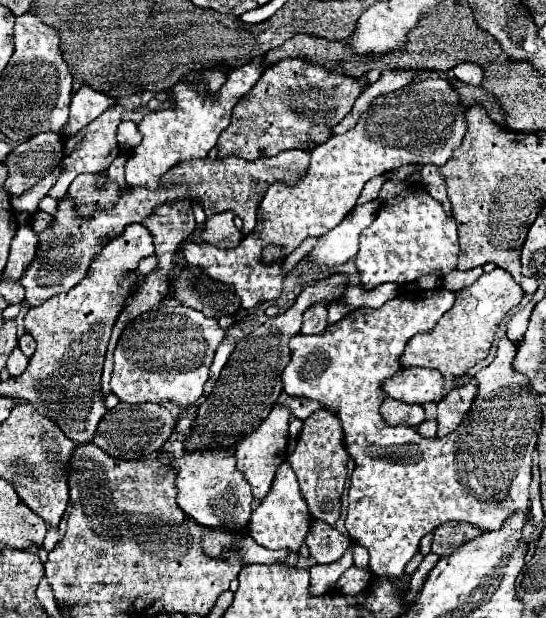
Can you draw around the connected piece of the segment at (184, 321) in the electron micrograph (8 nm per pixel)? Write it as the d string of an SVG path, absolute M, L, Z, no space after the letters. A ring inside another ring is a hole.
M156 305L138 315L120 335L114 351L110 389L124 403L174 401L180 407L194 405L198 395L204 393L204 383L208 381L208 371L220 339L222 327L218 321L206 319L196 309L184 305Z

